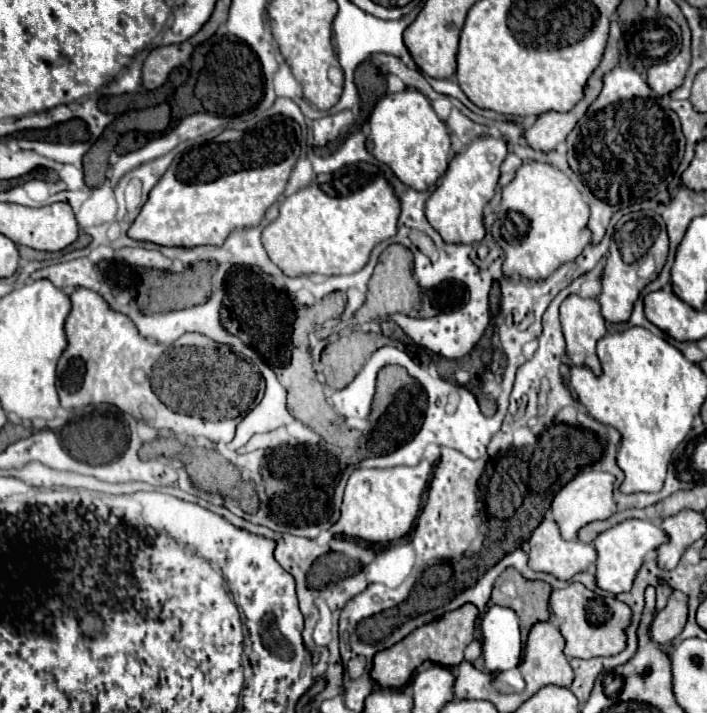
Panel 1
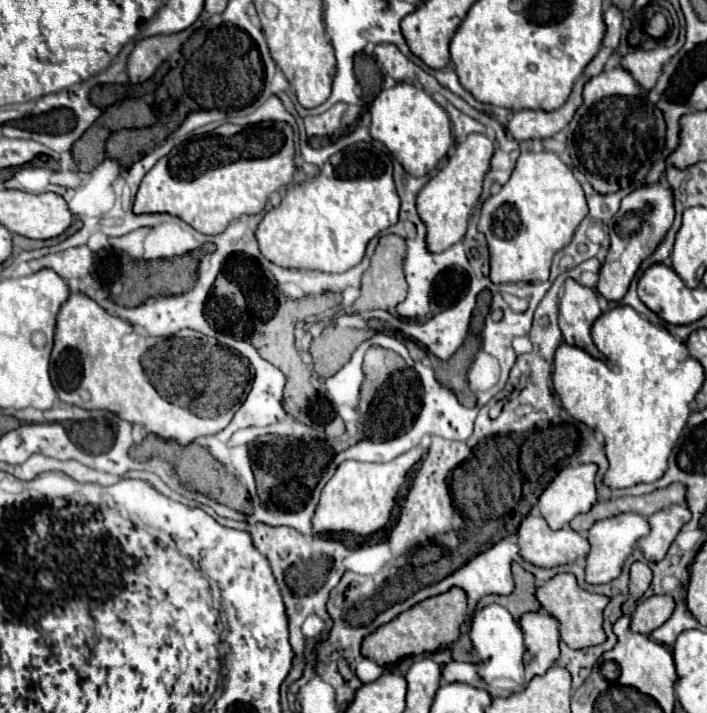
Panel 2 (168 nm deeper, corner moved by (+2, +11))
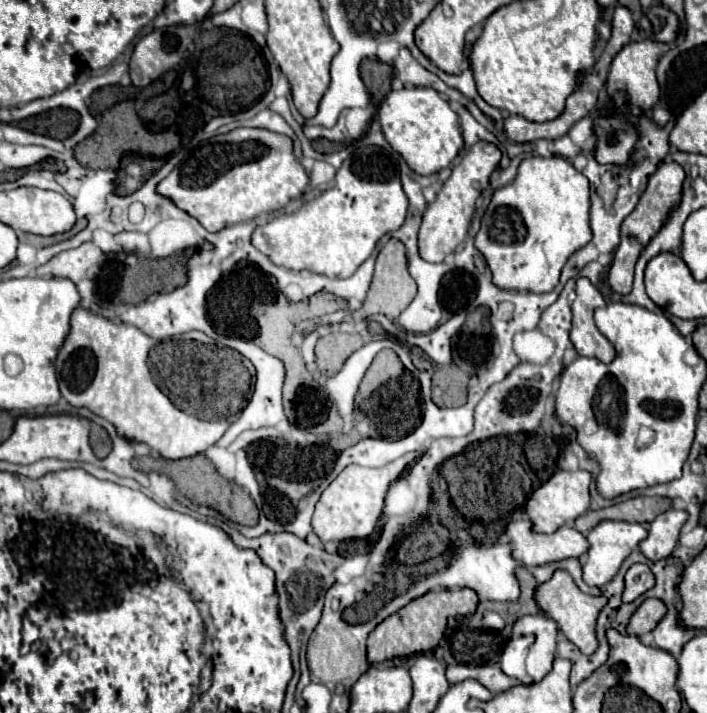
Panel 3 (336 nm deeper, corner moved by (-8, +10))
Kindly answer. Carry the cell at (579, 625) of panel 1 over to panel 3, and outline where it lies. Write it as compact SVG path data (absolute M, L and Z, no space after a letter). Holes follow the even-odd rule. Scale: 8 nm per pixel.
M555 571L553 577L541 585L537 585L535 589L535 601L539 605L539 609L553 621L557 621L561 633L579 647L581 653L591 655L597 649L597 637L595 637L595 623L597 623L597 615L599 611L605 607L607 597L591 597L585 595L583 591L579 591L579 587L573 583L571 575L567 571Z

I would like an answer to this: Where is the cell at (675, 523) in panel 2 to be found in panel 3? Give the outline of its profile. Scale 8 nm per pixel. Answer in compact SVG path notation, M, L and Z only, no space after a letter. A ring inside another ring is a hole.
M669 509L661 513L655 521L649 523L649 529L647 529L649 535L639 543L641 553L651 561L669 557L677 545L679 531L685 521L687 521L687 511Z

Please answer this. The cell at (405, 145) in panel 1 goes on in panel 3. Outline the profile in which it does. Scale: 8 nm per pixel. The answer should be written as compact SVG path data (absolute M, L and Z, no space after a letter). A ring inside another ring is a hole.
M403 87L391 91L379 107L379 121L389 145L407 161L419 175L433 175L451 165L463 149L457 113L435 89L429 87Z

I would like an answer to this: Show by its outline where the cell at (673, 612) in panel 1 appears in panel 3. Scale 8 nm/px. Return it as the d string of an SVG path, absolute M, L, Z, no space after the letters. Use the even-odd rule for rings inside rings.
M645 599L631 615L627 623L627 633L629 635L649 633L661 621L663 615L665 615L665 605L661 599Z

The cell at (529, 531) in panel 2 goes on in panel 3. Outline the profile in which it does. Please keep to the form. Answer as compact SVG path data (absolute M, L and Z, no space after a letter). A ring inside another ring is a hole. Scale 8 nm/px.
M513 517L505 529L505 535L513 547L513 557L527 567L579 557L589 549L587 539L569 525L559 527L551 535L533 533L525 517Z

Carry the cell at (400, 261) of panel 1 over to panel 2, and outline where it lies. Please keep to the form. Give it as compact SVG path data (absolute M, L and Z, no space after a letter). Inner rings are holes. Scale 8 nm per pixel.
M387 234L387 236L381 236L379 238L377 250L375 250L375 254L371 258L371 266L363 274L361 296L351 306L353 312L365 312L365 310L375 310L375 308L389 310L391 314L395 312L395 306L399 302L403 302L405 296L407 296L407 282L405 282L405 274L403 274L405 250L407 250L407 246L405 246L405 240L401 236Z

